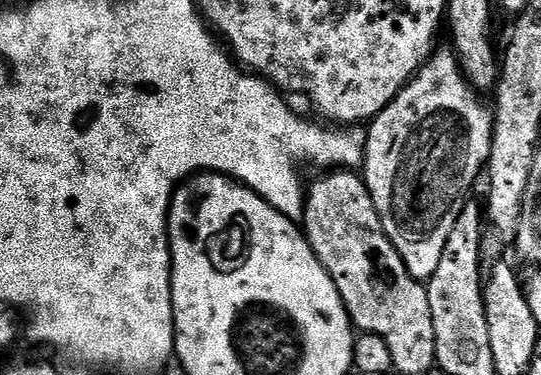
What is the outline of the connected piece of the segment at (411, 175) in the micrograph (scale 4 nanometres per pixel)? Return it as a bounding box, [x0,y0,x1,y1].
[361,47,495,283]

